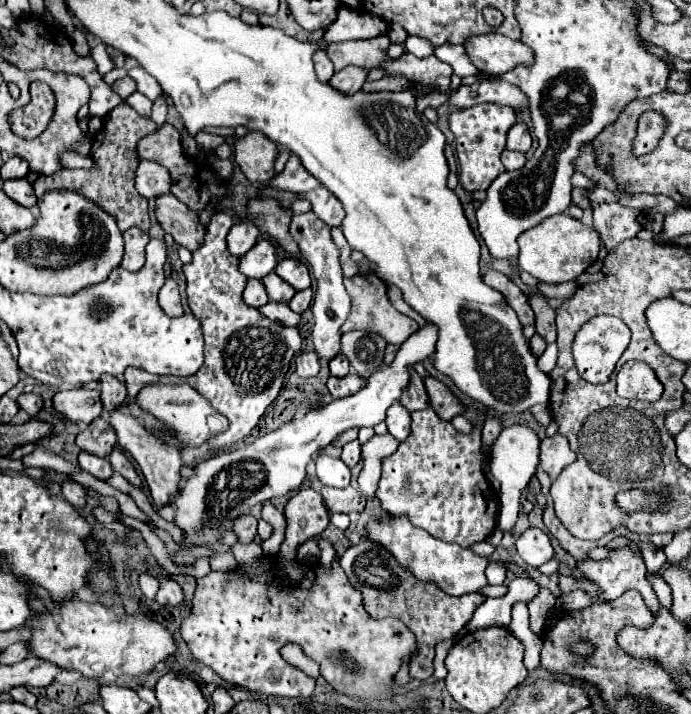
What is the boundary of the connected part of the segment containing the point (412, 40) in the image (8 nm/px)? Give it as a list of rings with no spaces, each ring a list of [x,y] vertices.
[[[407,36],[407,52],[415,54],[417,58],[429,58],[429,56],[433,56],[433,50],[435,50],[435,46],[429,40]]]

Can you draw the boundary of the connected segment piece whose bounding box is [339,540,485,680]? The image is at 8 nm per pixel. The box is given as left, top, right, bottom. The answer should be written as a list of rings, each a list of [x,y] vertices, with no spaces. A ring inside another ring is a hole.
[[[363,540],[351,546],[341,558],[341,568],[345,570],[351,586],[363,594],[363,606],[373,618],[399,618],[413,634],[417,642],[417,654],[411,658],[411,678],[427,680],[433,676],[433,658],[435,658],[435,644],[453,638],[473,616],[475,608],[485,600],[483,594],[463,594],[463,596],[449,596],[441,592],[431,582],[419,582],[407,570],[399,568],[395,558],[381,546]]]

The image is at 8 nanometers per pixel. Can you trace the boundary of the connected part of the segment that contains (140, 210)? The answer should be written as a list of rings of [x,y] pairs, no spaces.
[[[121,102],[105,116],[103,130],[93,142],[91,156],[95,160],[95,166],[91,170],[59,170],[51,176],[39,176],[33,184],[37,202],[41,202],[41,198],[49,190],[79,192],[81,196],[87,196],[87,200],[93,200],[93,204],[99,204],[99,208],[103,208],[109,216],[115,216],[121,230],[137,226],[139,230],[149,232],[147,200],[135,190],[135,170],[139,164],[137,142],[147,134],[153,134],[155,130],[157,124],[151,118],[139,116],[127,102]]]

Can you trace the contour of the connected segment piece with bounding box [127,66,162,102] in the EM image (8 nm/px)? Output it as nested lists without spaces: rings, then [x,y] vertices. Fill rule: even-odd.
[[[132,67],[127,74],[136,82],[137,91],[147,96],[152,102],[161,95],[162,88],[158,82],[142,67]]]

